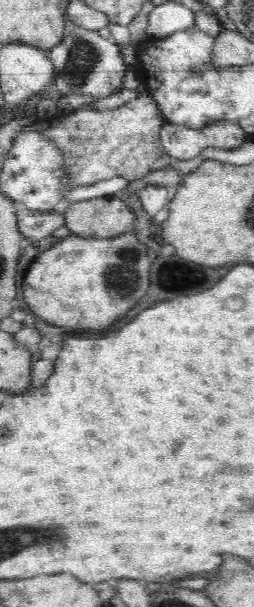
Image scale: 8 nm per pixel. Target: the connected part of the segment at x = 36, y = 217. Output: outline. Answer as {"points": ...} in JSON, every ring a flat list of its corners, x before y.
{"points":[[22,206,17,207,17,225,23,238,41,240,51,236,56,228,65,223,63,212,34,212]]}

